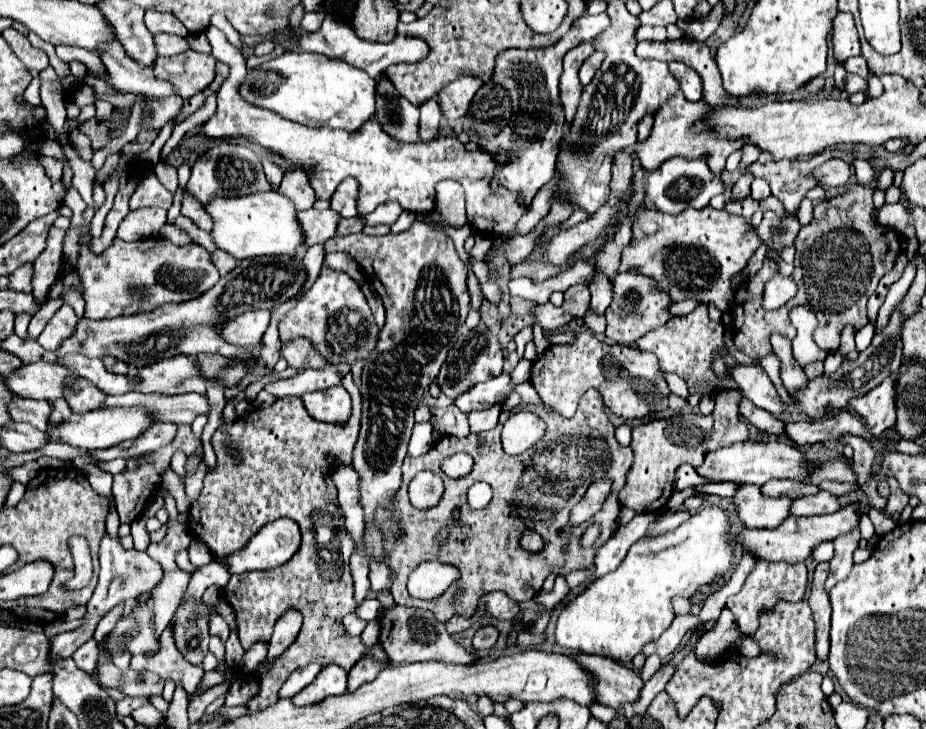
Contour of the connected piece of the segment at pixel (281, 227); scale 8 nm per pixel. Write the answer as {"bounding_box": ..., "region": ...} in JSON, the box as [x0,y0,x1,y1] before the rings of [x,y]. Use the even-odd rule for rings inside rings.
{"bounding_box":[205,190,305,260],"region":[[[275,190],[229,200],[213,200],[205,206],[205,210],[215,220],[213,240],[217,248],[233,254],[237,260],[253,256],[297,256],[305,246],[295,204]]]}

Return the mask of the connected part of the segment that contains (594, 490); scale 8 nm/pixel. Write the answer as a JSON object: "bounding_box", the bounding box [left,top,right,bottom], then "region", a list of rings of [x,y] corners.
{"bounding_box":[571,478,612,524],"region":[[[604,478],[593,482],[583,498],[571,510],[571,524],[581,524],[595,516],[611,492],[612,481]]]}

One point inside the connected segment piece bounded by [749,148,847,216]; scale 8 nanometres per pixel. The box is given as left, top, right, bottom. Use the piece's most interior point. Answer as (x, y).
(790, 180)

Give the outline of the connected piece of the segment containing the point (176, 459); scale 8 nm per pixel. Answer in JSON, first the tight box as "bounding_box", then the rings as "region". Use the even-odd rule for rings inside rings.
{"bounding_box":[171,451,186,482],"region":[[[177,451],[171,459],[172,470],[179,475],[182,482],[185,478],[186,455],[182,451]]]}

